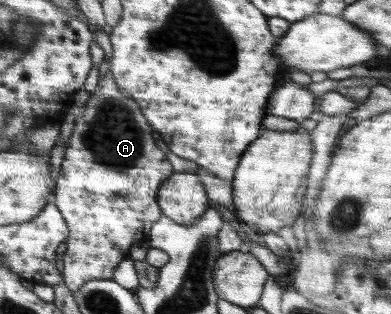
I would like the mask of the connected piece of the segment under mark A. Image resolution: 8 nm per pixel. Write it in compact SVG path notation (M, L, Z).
M107 73L101 84L95 88L85 110L76 111L78 117L74 133L69 138L70 145L66 148L66 158L54 196L57 206L72 228L72 237L67 243L68 250L63 259L66 285L73 294L91 281L112 279L117 266L131 258L133 247L147 240L153 223L163 215L159 204L161 181L174 173L167 155L155 145L151 123L141 104L117 84L113 73Z

